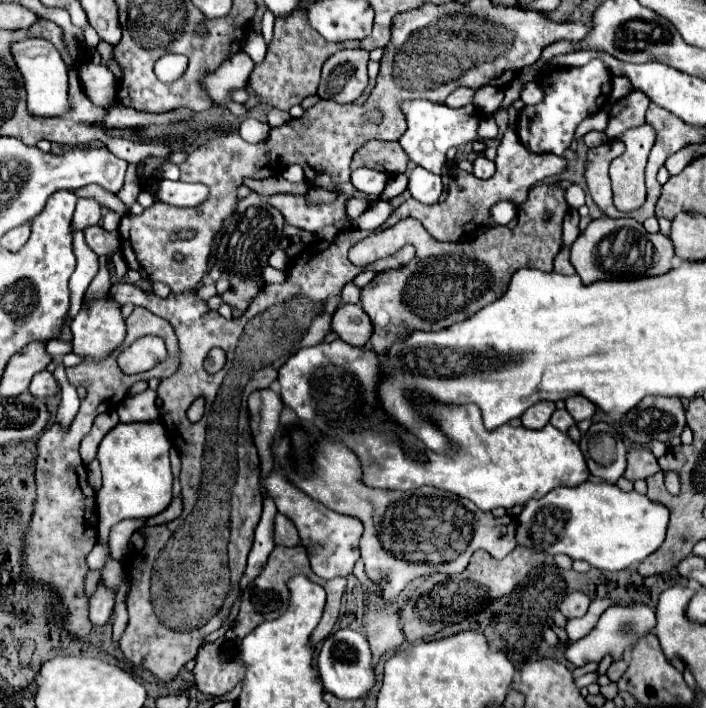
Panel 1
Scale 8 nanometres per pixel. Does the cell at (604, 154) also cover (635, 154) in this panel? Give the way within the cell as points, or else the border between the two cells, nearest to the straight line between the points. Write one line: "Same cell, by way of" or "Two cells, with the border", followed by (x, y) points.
Two cells, with the border (617, 138), (625, 144), (626, 151), (610, 164), (609, 175), (611, 187), (613, 187), (614, 206), (621, 210), (623, 215)

